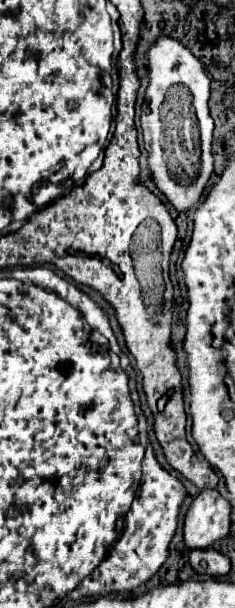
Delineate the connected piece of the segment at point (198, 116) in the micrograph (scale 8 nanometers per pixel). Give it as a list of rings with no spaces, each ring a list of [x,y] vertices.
[[[161,36],[153,48],[147,54],[149,58],[149,88],[143,102],[141,112],[141,130],[143,130],[143,142],[147,150],[147,162],[149,172],[155,182],[155,186],[165,194],[167,202],[175,206],[177,212],[187,212],[191,206],[195,206],[203,190],[213,174],[213,120],[209,116],[207,100],[209,100],[209,78],[203,72],[201,62],[179,42],[167,36]]]

